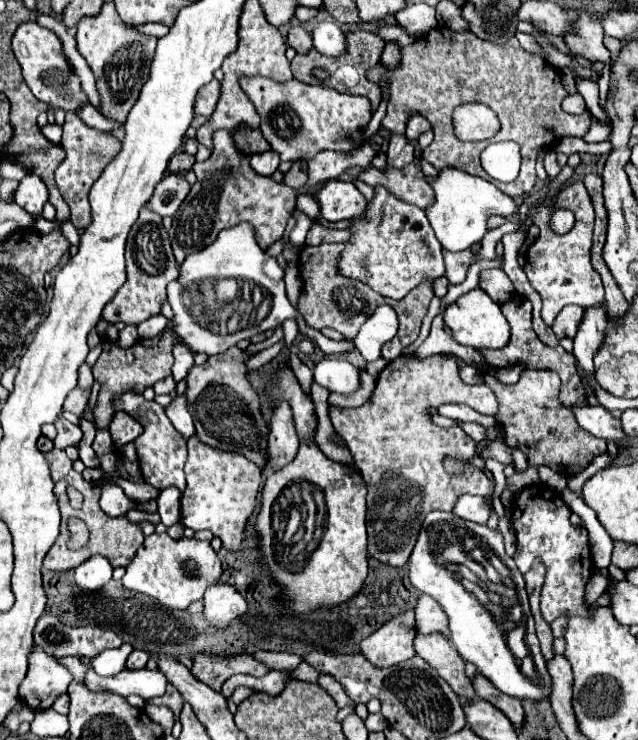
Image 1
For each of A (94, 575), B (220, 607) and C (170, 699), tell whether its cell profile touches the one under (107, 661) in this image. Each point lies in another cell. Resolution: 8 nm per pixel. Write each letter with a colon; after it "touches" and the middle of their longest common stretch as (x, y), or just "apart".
A: apart
B: apart
C: apart

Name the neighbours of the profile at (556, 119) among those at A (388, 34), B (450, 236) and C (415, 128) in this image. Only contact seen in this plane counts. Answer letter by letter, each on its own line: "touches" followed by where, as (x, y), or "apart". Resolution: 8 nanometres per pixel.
A: touches (412, 41)
B: touches (467, 173)
C: touches (421, 115)

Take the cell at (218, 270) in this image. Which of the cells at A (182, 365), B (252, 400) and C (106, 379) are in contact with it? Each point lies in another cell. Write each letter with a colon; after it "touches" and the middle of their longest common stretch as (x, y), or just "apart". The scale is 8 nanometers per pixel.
A: touches (186, 345)
B: touches (222, 352)
C: touches (176, 335)

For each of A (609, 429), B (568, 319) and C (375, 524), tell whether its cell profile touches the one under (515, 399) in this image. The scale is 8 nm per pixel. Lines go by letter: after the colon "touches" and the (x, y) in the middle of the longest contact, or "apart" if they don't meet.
A: touches (586, 429)
B: apart
C: touches (494, 396)

